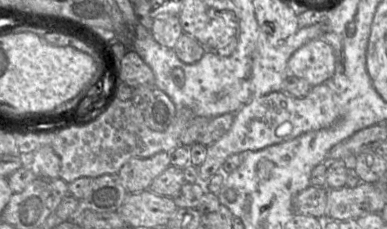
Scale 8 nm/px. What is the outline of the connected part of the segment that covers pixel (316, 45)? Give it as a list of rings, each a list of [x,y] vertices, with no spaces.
[[[313,39],[296,50],[288,61],[289,75],[306,80],[311,86],[326,82],[335,71],[332,46],[323,39]]]

